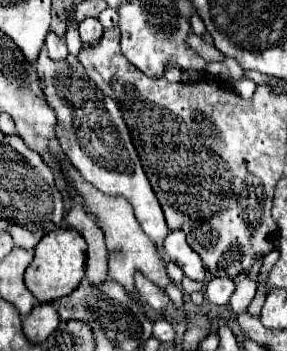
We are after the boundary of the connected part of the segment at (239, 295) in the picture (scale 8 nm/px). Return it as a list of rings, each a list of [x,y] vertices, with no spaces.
[[[242,277],[242,279],[238,281],[236,291],[234,291],[232,297],[230,297],[230,307],[232,307],[234,313],[242,313],[242,311],[250,305],[250,301],[254,299],[254,293],[256,293],[256,283],[258,283],[256,277],[254,277],[254,279]]]

